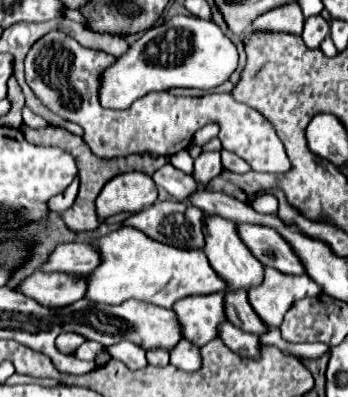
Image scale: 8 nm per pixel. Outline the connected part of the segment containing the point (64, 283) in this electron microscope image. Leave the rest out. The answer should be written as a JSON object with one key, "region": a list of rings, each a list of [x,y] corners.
{"region":[[[35,272],[21,286],[21,292],[35,296],[39,304],[59,308],[81,300],[87,292],[85,276],[65,272]]]}

